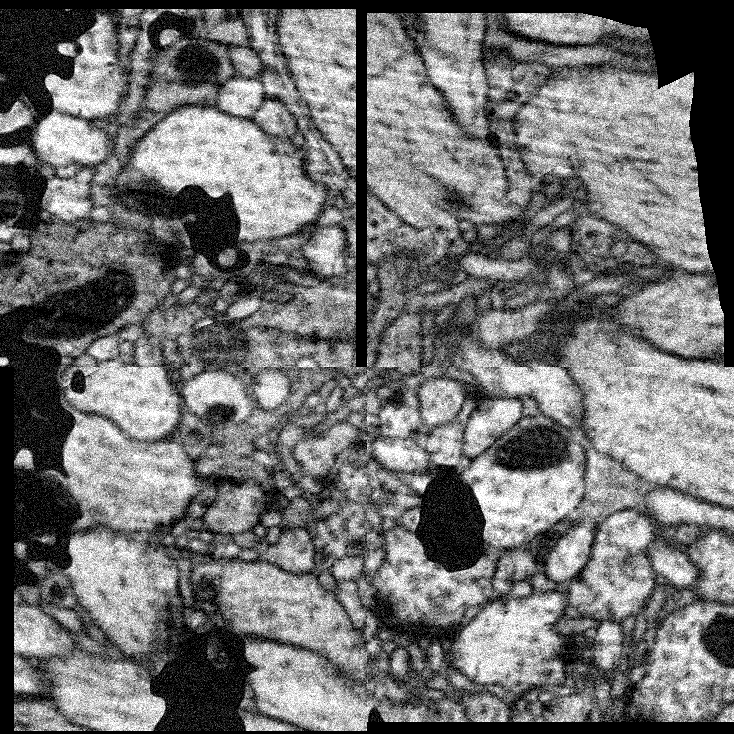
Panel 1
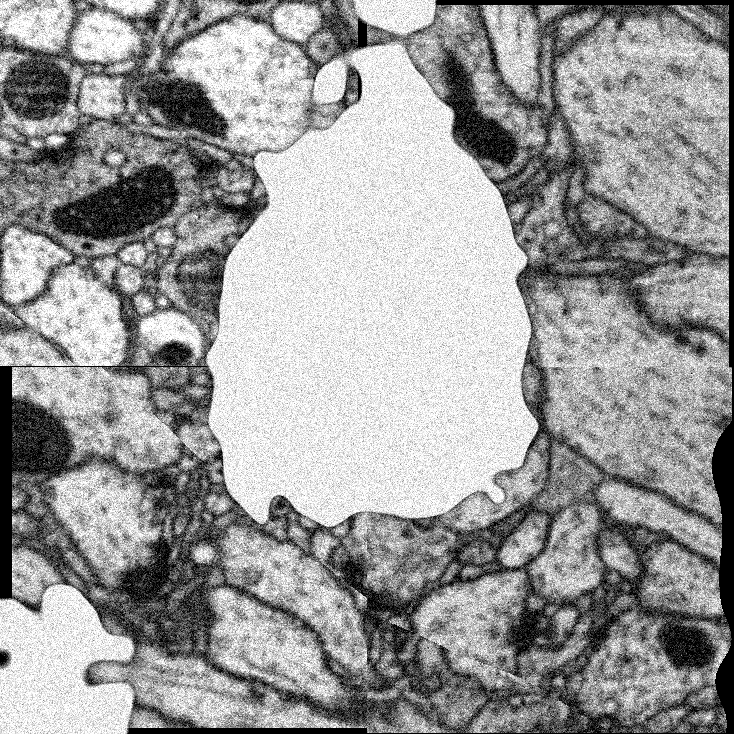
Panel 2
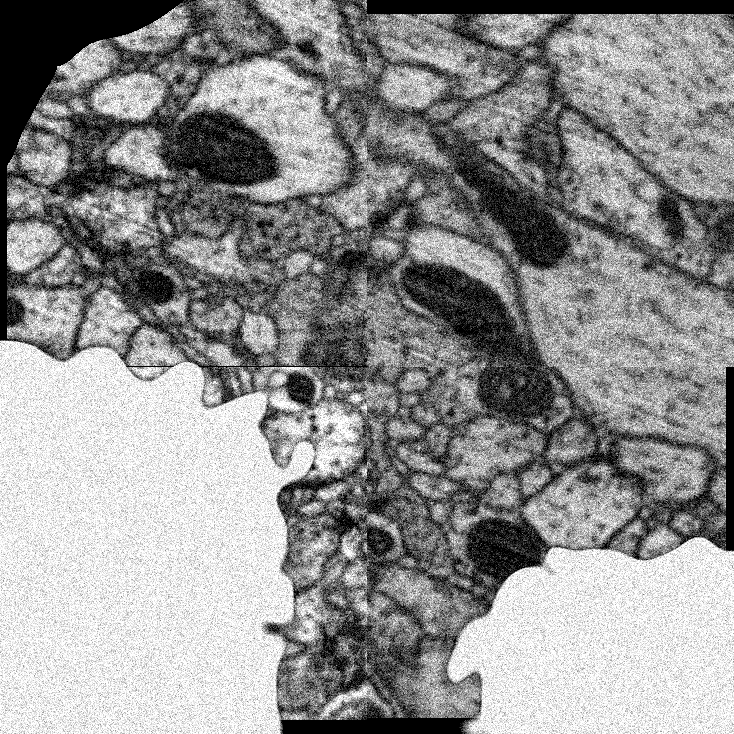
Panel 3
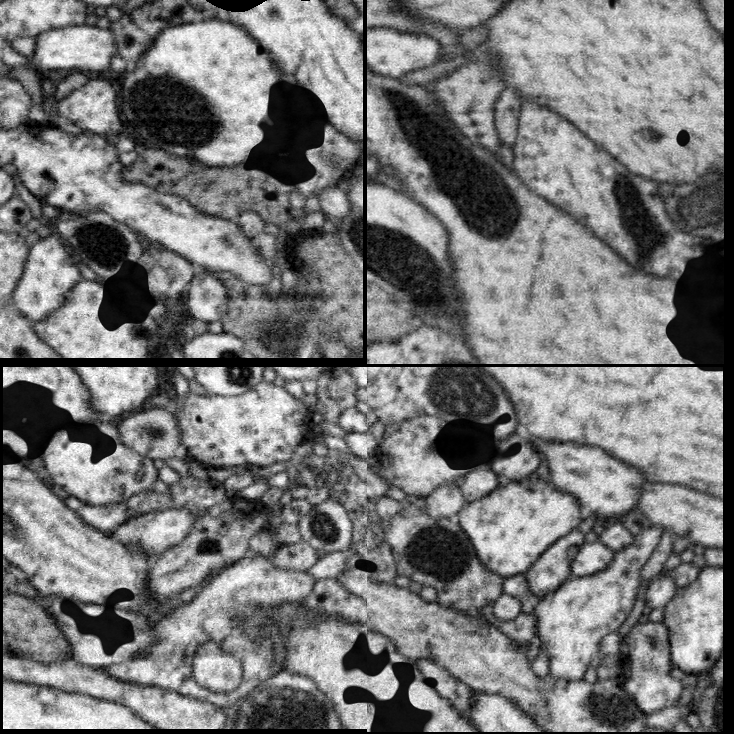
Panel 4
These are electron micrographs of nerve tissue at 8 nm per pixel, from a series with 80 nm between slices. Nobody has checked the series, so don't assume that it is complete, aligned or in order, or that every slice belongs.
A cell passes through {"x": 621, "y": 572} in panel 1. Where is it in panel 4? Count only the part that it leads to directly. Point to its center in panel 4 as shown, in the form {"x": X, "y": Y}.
{"x": 593, "y": 558}

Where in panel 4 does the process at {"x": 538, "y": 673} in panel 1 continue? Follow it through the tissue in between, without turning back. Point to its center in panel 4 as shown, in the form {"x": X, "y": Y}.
{"x": 571, "y": 622}

